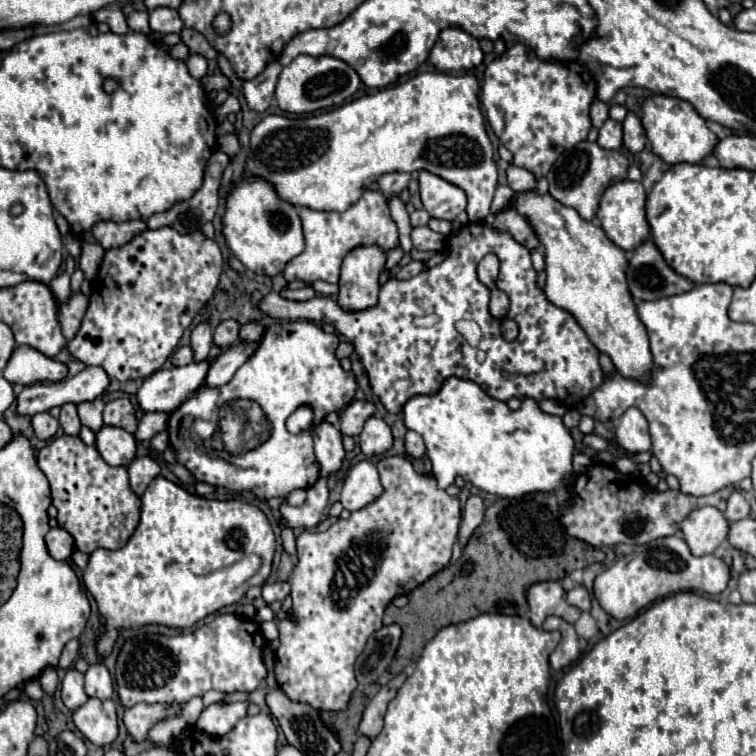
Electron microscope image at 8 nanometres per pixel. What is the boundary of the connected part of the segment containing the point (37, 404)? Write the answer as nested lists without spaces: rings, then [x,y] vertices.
[[[89,366],[77,376],[57,382],[57,384],[31,384],[25,386],[17,396],[17,414],[19,416],[35,416],[37,412],[47,412],[53,406],[61,406],[65,402],[85,402],[95,400],[109,386],[109,376],[103,368]]]

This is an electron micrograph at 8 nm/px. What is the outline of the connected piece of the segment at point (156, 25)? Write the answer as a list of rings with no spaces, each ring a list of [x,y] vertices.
[[[155,8],[153,12],[149,12],[149,24],[151,24],[151,30],[159,34],[171,34],[183,28],[183,22],[177,10],[173,8]]]

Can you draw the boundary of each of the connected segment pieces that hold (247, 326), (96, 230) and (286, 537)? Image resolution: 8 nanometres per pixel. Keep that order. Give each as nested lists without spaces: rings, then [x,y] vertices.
[[[249,320],[239,328],[239,342],[259,342],[263,336],[263,330],[265,328],[259,322]]]
[[[127,220],[127,222],[97,222],[93,226],[93,238],[105,248],[117,248],[123,246],[125,242],[129,242],[133,236],[141,234],[143,230],[147,230],[147,224],[143,220]]]
[[[283,518],[279,520],[279,526],[281,526],[281,540],[283,540],[285,550],[287,550],[289,554],[295,554],[295,534],[293,534],[293,530],[285,524]]]

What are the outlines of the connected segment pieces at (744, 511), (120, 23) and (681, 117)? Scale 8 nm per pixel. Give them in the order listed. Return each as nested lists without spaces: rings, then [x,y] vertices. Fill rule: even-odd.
[[[737,490],[729,496],[725,516],[727,516],[729,522],[735,522],[735,520],[741,520],[741,518],[749,516],[749,502]]]
[[[103,8],[103,10],[99,10],[97,14],[93,14],[93,18],[95,18],[97,22],[109,24],[109,28],[111,28],[113,34],[125,34],[125,32],[129,30],[127,18],[125,18],[125,14],[123,14],[119,8],[117,8],[117,10],[107,10],[107,8]]]
[[[653,94],[653,96],[643,100],[641,112],[643,112],[641,114],[641,124],[645,128],[645,134],[647,134],[649,142],[651,142],[651,148],[667,164],[679,164],[679,162],[697,164],[707,154],[713,152],[717,136],[707,128],[707,120],[701,118],[689,102],[673,98],[673,96]]]

